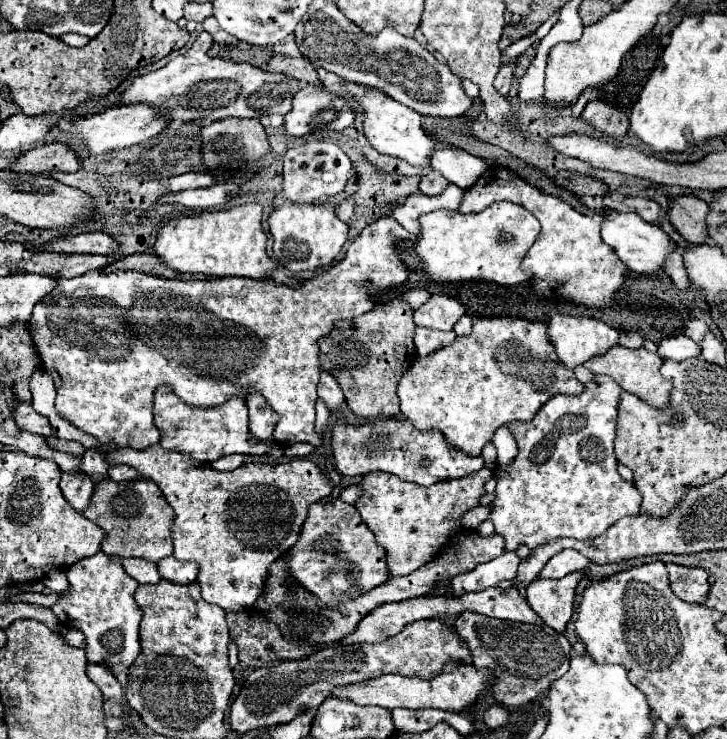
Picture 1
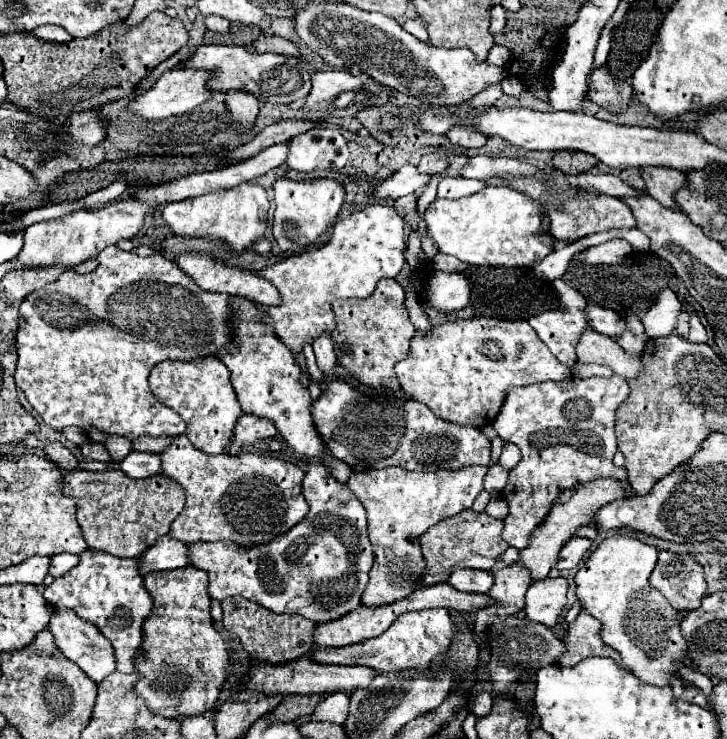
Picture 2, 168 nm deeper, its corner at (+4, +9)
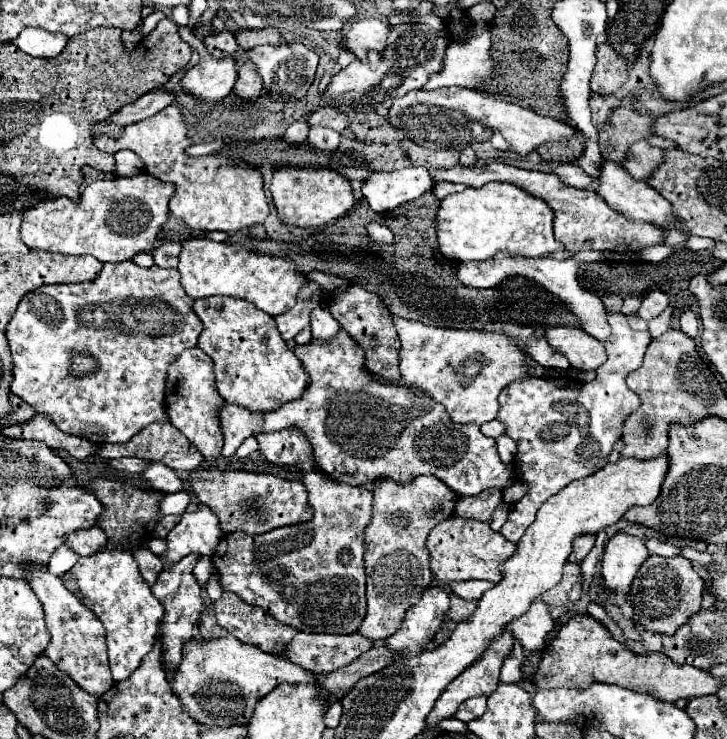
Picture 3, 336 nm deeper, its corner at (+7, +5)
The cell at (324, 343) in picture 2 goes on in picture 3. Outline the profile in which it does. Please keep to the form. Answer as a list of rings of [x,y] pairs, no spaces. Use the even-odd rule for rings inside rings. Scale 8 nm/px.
[[[316,306],[310,312],[310,320],[312,320],[312,338],[318,340],[330,340],[334,338],[334,334],[340,330],[338,322],[332,318],[328,306]]]

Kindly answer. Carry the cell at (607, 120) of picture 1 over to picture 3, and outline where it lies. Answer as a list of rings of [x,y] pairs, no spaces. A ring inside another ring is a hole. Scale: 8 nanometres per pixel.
[[[606,42],[596,46],[596,66],[592,72],[592,90],[598,94],[612,94],[616,92],[628,78],[626,74],[626,60]]]

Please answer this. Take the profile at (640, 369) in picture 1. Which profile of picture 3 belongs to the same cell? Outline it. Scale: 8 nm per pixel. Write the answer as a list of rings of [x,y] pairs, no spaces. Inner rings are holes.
[[[554,326],[546,330],[548,344],[566,356],[572,368],[588,372],[596,370],[604,360],[604,346],[590,334],[586,334],[582,328],[566,328],[566,326]]]

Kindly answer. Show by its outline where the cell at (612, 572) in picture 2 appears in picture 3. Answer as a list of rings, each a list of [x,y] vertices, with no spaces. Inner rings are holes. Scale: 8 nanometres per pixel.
[[[614,534],[604,546],[604,558],[600,562],[600,572],[604,578],[604,586],[608,592],[622,592],[624,596],[630,594],[630,584],[648,558],[648,548],[644,540],[630,536],[630,534]]]

